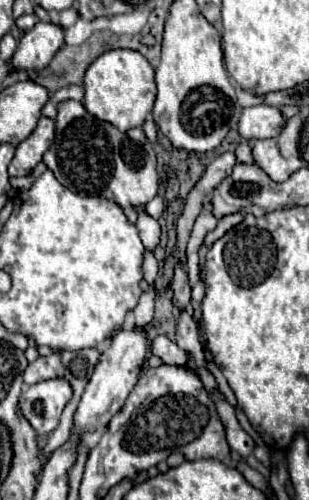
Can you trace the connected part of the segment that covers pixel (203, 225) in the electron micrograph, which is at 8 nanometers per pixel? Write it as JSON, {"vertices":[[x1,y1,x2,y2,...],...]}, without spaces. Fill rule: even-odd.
{"vertices":[[203,211,203,213,197,217,195,225,193,225,193,231,191,231,191,237,189,237,189,243,187,243,187,249,185,249,187,267,189,267,187,273,189,273,189,283,191,286,195,285,197,277,199,277,199,257,197,257,197,251,199,251,203,239,205,239,205,235,207,235,209,231,213,231,213,229,217,227,217,223,219,223,219,219,217,219,213,213]]}

